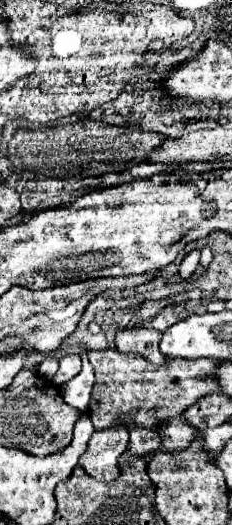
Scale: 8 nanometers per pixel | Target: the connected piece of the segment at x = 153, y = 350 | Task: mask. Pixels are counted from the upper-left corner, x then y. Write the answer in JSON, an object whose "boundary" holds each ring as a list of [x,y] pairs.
{"boundary":[[[123,328],[117,332],[115,344],[117,350],[123,354],[139,354],[155,366],[165,366],[167,358],[163,360],[163,354],[159,350],[159,340],[161,332],[153,328]]]}

